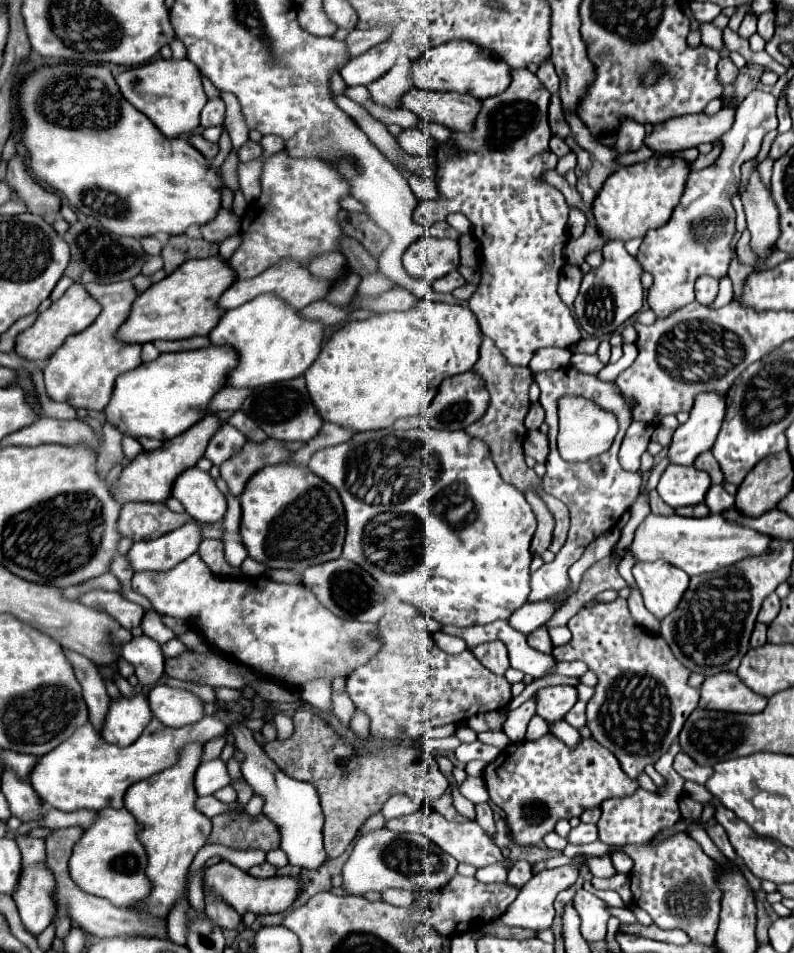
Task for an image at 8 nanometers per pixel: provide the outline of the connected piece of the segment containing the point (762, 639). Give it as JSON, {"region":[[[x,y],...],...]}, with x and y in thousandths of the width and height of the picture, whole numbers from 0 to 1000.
{"region":[[[952,654],[947,671],[945,671],[945,679],[957,679],[965,675],[965,656],[962,654]]]}

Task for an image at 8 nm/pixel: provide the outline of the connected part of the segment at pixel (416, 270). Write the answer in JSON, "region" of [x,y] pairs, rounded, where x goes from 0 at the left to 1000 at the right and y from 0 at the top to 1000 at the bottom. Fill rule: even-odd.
{"region":[[[537,242],[524,251],[506,270],[509,282],[516,291],[547,297],[549,293],[577,282],[579,265],[577,253],[572,251],[547,251]]]}

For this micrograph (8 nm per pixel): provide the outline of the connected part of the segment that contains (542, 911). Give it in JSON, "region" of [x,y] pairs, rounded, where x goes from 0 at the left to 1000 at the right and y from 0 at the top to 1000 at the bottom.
{"region":[[[723,899],[720,908],[710,908],[710,910],[703,910],[703,912],[693,912],[693,914],[683,914],[678,918],[673,918],[668,922],[668,927],[662,927],[652,939],[652,943],[642,950],[642,954],[630,962],[625,964],[622,969],[630,969],[630,971],[637,971],[637,973],[660,973],[660,975],[670,975],[670,977],[683,977],[683,975],[693,975],[695,966],[698,966],[698,943],[700,939],[718,931],[725,920],[728,920],[728,910],[733,908],[733,901]]]}

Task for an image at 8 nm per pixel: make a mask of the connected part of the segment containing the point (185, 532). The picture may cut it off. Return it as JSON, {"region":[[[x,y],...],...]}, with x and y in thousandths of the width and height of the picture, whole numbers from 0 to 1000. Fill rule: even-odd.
{"region":[[[244,547],[186,568],[171,568],[161,578],[169,599],[212,599],[249,578],[257,561]]]}

